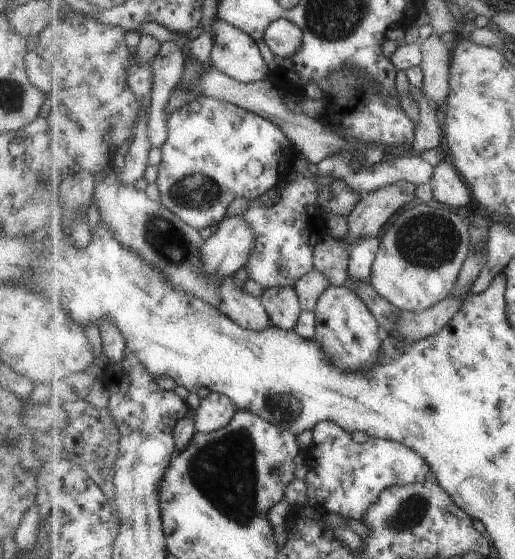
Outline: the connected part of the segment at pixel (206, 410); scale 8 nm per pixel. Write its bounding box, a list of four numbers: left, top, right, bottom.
[195,392,238,433]

